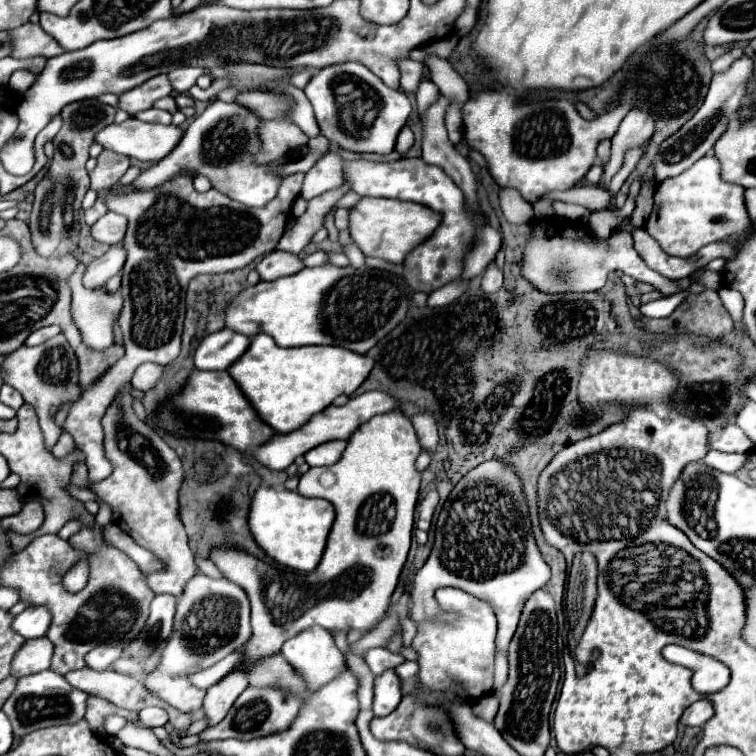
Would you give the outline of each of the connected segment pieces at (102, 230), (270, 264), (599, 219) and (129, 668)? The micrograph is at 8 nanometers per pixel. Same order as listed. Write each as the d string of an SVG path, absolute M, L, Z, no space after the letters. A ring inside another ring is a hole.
M107 211L107 213L91 227L91 235L93 235L97 241L107 243L107 245L113 245L113 243L123 241L125 231L127 231L127 217L125 217L125 215L119 215L119 213L113 213L113 211Z
M271 251L257 265L257 271L263 281L273 281L279 277L295 275L301 269L305 269L305 263L301 261L301 257L287 253L287 251Z
M597 211L589 219L589 227L599 237L609 237L613 231L613 211Z
M119 659L117 663L113 663L113 667L111 667L111 669L113 669L113 671L117 671L117 673L133 675L133 677L145 677L145 671L143 671L141 663L139 663L139 661L135 661L135 659Z

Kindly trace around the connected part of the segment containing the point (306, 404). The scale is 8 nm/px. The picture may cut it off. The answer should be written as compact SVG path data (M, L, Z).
M259 333L253 337L249 349L227 369L243 395L249 399L261 421L275 433L287 433L305 425L311 415L323 411L339 395L351 395L373 369L373 361L365 355L351 353L339 347L277 347L275 341Z

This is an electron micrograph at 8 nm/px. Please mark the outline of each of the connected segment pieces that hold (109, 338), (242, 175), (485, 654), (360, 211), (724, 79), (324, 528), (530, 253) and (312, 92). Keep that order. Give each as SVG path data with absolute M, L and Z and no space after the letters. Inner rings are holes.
M81 263L75 273L69 279L71 291L73 291L73 303L71 303L71 311L73 311L73 321L77 325L77 329L81 331L83 343L95 351L105 351L111 345L115 345L115 323L119 319L119 311L123 307L123 297L119 293L109 293L105 287L99 289L87 289L83 285L83 275L85 275L85 265Z
M211 101L207 109L187 127L185 135L181 137L179 145L159 163L143 171L133 183L133 189L151 189L155 185L161 185L161 181L171 179L175 173L187 171L191 175L201 173L211 179L213 187L217 187L227 197L247 205L247 207L263 207L271 197L275 197L275 189L279 187L279 177L271 175L269 171L277 167L279 163L285 163L287 157L265 165L255 167L253 155L259 151L259 135L257 135L259 119L253 113L247 113L247 109L235 105L235 103L223 103L223 101Z
M443 587L435 593L435 599L443 611L459 613L453 625L429 623L431 633L417 633L413 649L419 653L419 681L433 689L443 691L453 683L461 683L473 699L479 699L491 691L493 685L493 655L495 655L495 633L497 621L493 609L481 601L463 593L461 589Z
M363 197L355 207L349 209L349 233L353 243L367 255L385 259L389 263L401 265L405 255L425 241L439 225L439 215L419 203L399 201L399 199L375 199Z
M741 57L725 73L713 75L709 93L707 93L705 103L701 105L701 109L677 133L673 133L669 139L665 139L659 145L659 153L655 155L655 161L653 161L653 169L655 169L655 179L657 181L665 181L669 177L681 175L697 159L707 155L707 151L713 147L713 143L725 131L729 117L733 117L735 111L741 107L741 99L745 95L745 83L747 83L747 79L751 75L753 75L753 61L749 57Z
M259 487L251 499L247 515L249 531L263 553L283 567L305 573L313 571L315 565L321 561L333 519L335 509L329 501L307 499L299 493L277 487Z
M549 225L547 229L537 229L533 227L533 239L527 243L525 255L523 255L523 265L521 273L537 287L543 289L545 293L567 293L567 291L597 291L605 285L607 275L611 271L623 271L625 275L651 283L657 287L663 295L675 295L681 293L683 287L673 281L665 279L653 269L647 267L647 263L639 257L639 253L633 247L633 237L631 233L617 233L609 237L607 245L591 247L581 241L569 241L561 237L561 227L559 225Z
M361 63L329 65L311 77L303 91L315 109L321 135L333 145L351 153L389 155L395 149L397 135L405 125L405 117L409 117L407 95L389 89Z

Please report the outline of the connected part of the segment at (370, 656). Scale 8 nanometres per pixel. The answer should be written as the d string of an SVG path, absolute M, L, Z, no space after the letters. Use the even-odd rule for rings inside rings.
M377 647L377 649L369 649L365 653L365 661L367 661L369 669L373 671L373 675L381 675L385 669L393 669L393 667L401 665L401 661L405 663L405 657L389 653L387 649Z

